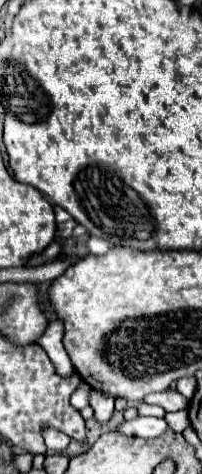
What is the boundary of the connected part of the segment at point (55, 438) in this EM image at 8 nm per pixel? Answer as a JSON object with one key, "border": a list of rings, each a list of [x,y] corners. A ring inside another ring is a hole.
{"border":[[[46,427],[44,429],[44,441],[46,441],[46,447],[48,447],[48,453],[64,453],[70,445],[70,437],[64,435],[62,431],[56,431],[52,427]]]}

